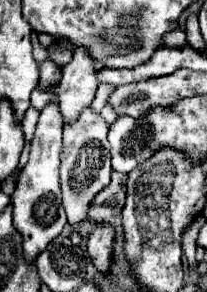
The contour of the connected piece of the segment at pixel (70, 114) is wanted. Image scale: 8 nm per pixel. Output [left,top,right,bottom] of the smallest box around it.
[30,47,100,123]

